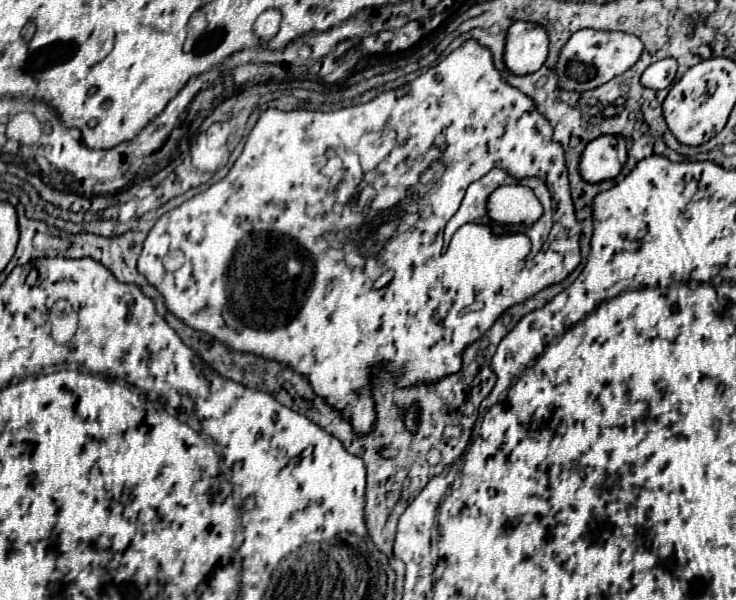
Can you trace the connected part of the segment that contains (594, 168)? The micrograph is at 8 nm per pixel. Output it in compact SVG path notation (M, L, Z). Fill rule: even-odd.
M600 135L590 141L580 157L584 181L598 183L616 177L626 163L626 143L620 135Z

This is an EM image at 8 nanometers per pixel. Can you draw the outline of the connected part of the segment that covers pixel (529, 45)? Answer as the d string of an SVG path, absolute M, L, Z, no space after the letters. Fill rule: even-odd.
M516 21L506 33L504 63L514 75L528 75L540 69L548 57L548 35L540 25Z

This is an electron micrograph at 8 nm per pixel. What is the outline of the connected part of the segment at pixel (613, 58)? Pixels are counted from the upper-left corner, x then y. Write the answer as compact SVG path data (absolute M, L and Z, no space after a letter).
M580 29L566 41L566 45L560 51L560 57L556 63L558 85L566 91L578 91L578 93L596 89L608 83L612 77L618 77L624 71L628 71L638 61L642 51L644 51L644 45L636 35L616 33L616 31Z

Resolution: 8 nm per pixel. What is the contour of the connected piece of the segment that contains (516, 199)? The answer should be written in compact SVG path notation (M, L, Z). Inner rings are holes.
M520 183L504 185L492 192L492 201L488 201L490 221L502 225L534 223L542 215L542 205L536 201L534 193Z

